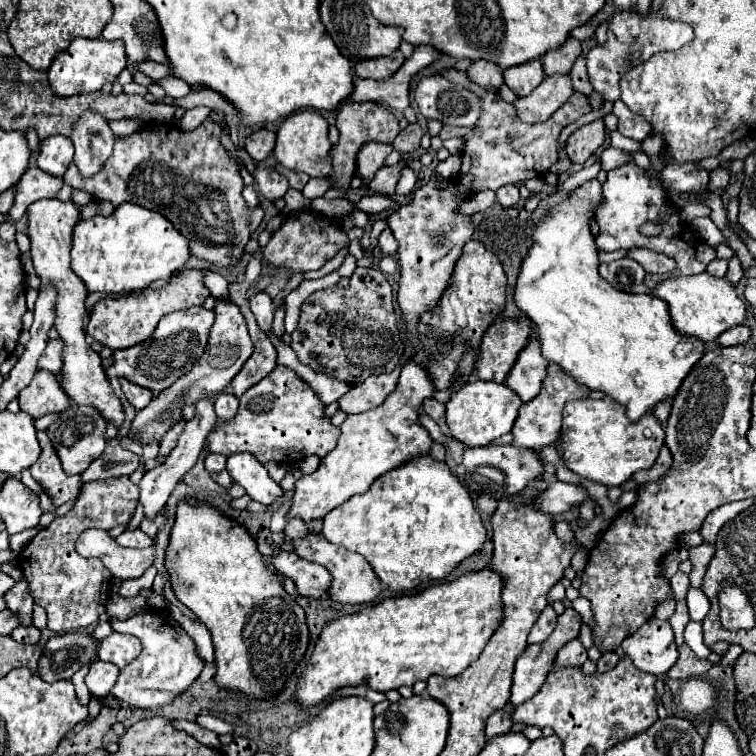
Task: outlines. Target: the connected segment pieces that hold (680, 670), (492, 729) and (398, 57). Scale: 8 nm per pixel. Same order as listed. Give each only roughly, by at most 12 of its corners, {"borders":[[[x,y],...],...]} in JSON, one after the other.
{"borders":[[[686,643],[668,671],[670,679],[704,675],[710,661],[698,659]],[[510,701],[486,721],[488,739],[512,729]],[[400,51],[358,61],[356,77],[388,79],[404,63]]]}

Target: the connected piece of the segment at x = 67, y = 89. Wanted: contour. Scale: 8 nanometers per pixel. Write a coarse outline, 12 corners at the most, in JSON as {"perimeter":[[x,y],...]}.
{"perimeter":[[74,39],[48,71],[62,97],[98,91],[126,67],[122,41]]}

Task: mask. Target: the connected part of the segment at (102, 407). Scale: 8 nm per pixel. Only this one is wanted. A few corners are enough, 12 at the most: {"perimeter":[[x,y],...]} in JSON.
{"perimeter":[[74,203],[28,207],[40,285],[54,285],[60,383],[116,429],[124,409],[86,343],[86,285],[70,269]]}

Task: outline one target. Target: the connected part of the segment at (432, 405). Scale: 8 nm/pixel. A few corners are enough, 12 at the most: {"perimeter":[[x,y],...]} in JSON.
{"perimeter":[[436,399],[424,403],[426,413],[440,425],[444,433],[444,403]]}

